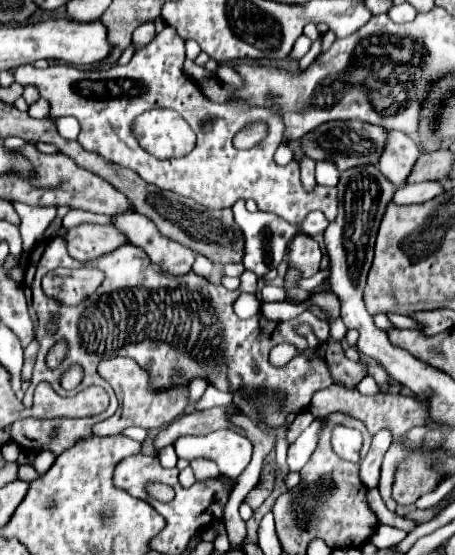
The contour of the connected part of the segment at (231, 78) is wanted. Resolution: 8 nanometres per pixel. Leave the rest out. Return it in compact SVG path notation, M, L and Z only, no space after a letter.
M225 62L225 64L219 64L219 68L215 70L215 74L217 74L217 78L221 78L223 82L227 82L227 84L231 84L231 86L241 86L243 84L243 80L241 80L241 76Z

